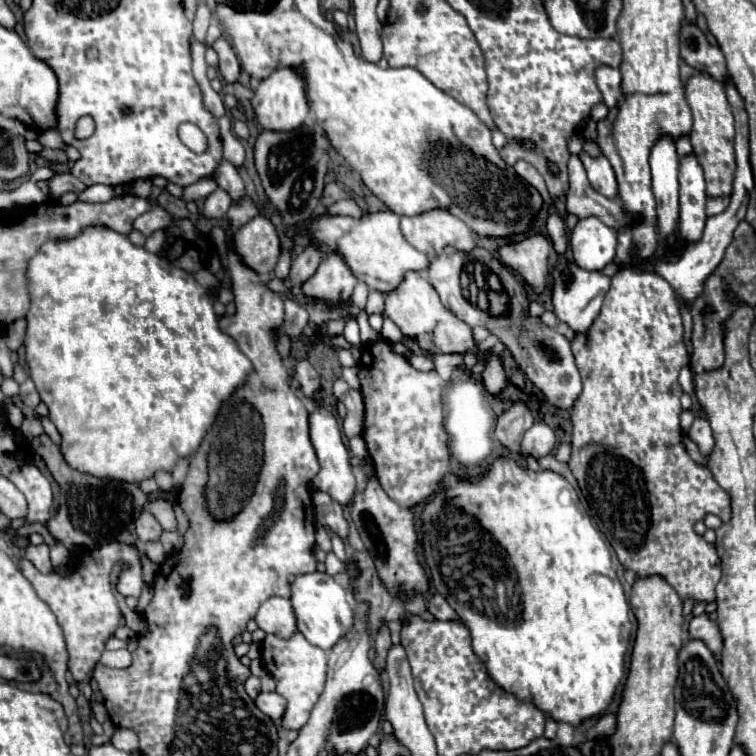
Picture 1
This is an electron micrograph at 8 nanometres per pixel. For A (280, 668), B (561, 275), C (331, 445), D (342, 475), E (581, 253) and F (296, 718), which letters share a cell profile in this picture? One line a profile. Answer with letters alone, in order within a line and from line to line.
A F
B
C D
E

